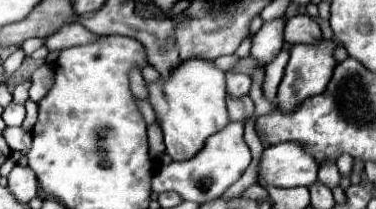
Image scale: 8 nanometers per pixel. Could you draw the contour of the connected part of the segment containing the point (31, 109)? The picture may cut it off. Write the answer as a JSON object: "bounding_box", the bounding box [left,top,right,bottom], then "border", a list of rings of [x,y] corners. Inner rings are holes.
{"bounding_box":[22,99,38,131],"border":[[[28,99],[25,102],[26,116],[22,123],[22,128],[26,131],[31,131],[37,121],[38,104]]]}

